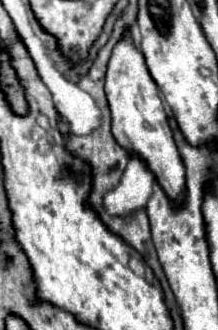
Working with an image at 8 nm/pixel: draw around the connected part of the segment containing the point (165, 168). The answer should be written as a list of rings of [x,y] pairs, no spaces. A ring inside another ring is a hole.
[[[125,31],[119,43],[113,47],[105,93],[111,107],[111,125],[115,139],[121,143],[121,147],[137,153],[147,163],[147,167],[171,199],[181,199],[185,191],[185,167],[181,163],[177,145],[173,143],[173,133],[169,131],[167,113],[159,97],[159,89],[147,71],[143,53],[133,41],[133,31]]]

